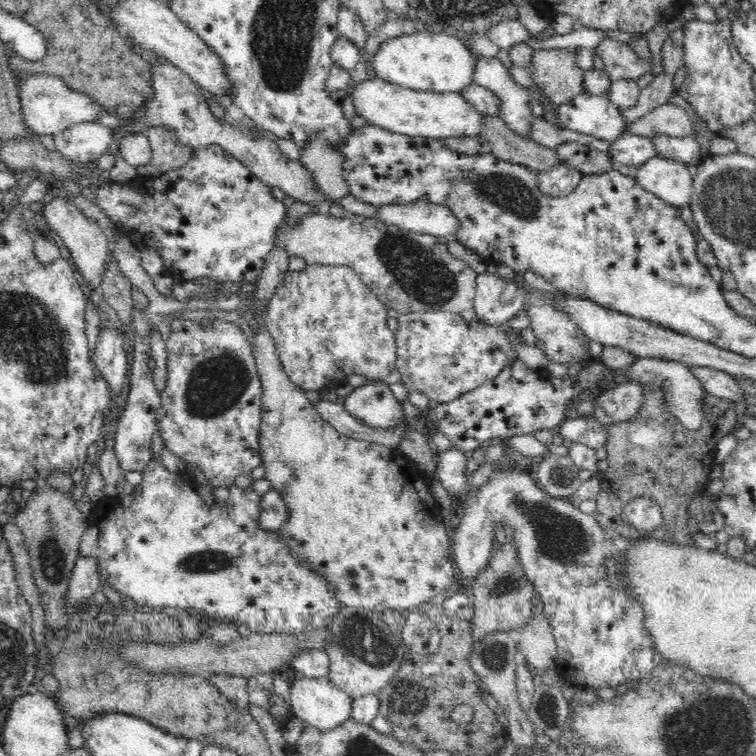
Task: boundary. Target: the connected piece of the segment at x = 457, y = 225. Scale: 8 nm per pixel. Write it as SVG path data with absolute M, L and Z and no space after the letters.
M416 201L409 205L386 204L378 207L378 217L374 220L398 226L401 230L430 234L436 238L452 238L462 229L460 220L446 205Z

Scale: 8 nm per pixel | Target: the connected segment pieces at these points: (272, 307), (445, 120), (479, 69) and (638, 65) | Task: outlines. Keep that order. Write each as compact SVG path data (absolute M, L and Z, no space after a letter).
M320 263L309 264L303 271L288 271L268 302L266 327L288 378L302 390L336 389L350 374L384 381L397 364L394 330L388 327L388 308L349 266Z
M367 78L365 82L354 87L352 99L356 113L366 119L367 125L378 126L383 130L396 134L406 134L411 137L444 139L452 137L480 137L485 130L485 116L473 108L458 92L434 93L400 87L392 82L382 81L381 78Z
M474 53L476 68L474 68L474 81L479 86L492 90L501 101L501 114L499 117L505 124L523 138L531 139L529 131L534 116L531 112L531 94L524 87L518 85L510 78L508 67L497 57L484 57Z
M606 37L595 48L595 54L605 65L605 70L612 83L618 79L630 78L637 81L644 73L654 67L652 62L641 59L627 43Z

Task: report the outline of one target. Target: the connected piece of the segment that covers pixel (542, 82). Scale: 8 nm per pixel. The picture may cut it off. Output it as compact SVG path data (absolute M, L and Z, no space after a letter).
M575 48L535 51L528 74L554 105L585 93L584 69L576 65Z

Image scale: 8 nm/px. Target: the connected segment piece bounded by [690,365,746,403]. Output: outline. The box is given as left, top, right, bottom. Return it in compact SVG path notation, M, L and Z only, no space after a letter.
M690 366L690 371L695 374L696 378L702 381L704 389L712 396L725 398L732 402L744 402L746 393L738 385L738 379L733 375L722 372L722 370L713 370L707 367Z

